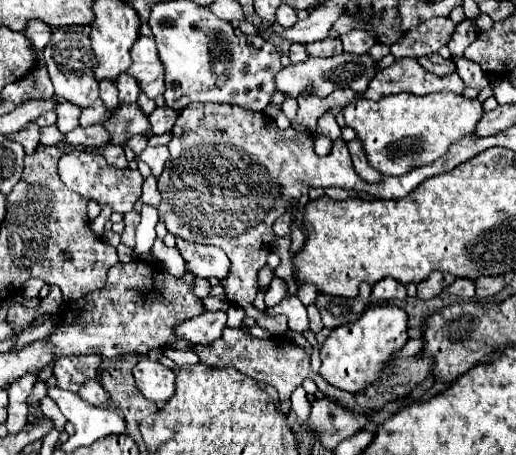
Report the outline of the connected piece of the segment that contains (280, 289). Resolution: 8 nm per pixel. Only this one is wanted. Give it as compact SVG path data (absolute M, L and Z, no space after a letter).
M274 277L272 283L270 283L270 289L268 289L266 295L264 295L264 303L266 303L266 307L274 307L274 305L278 305L278 303L284 299L286 291L288 291L286 283L284 283L282 279Z

